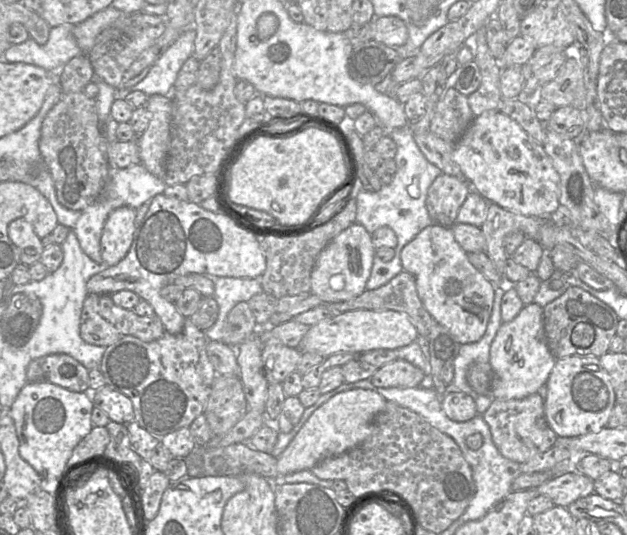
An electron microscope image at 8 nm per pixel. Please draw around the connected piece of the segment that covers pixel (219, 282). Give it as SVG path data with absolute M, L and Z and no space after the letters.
M211 277L215 291L213 298L219 306L215 324L204 331L208 340L222 341L222 331L227 315L239 302L248 302L254 295L263 292L260 279Z

